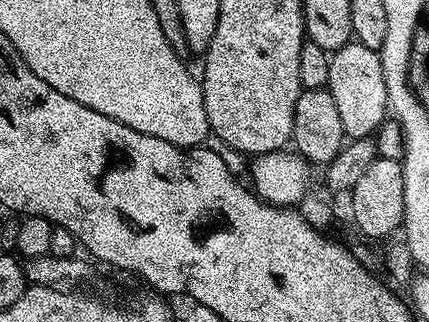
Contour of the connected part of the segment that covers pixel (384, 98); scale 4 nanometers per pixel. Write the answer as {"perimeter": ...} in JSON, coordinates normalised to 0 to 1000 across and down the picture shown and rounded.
{"perimeter":[[[846,127],[809,134],[797,152],[772,161],[760,280],[779,301],[779,326],[788,326],[797,401],[814,435],[874,422],[907,354],[904,280],[886,161],[879,149],[853,143]]]}

